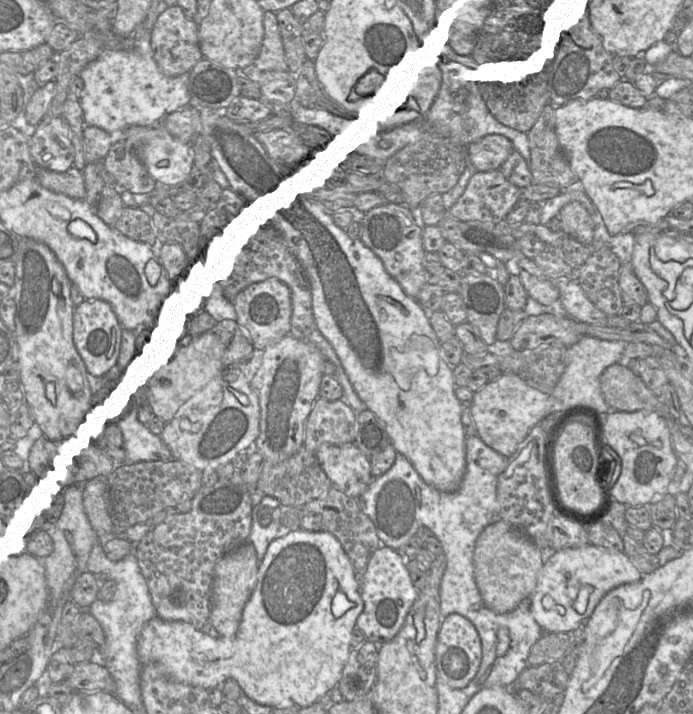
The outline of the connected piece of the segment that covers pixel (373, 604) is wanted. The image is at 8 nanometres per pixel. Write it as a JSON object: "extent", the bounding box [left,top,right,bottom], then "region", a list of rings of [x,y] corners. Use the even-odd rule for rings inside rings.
{"extent":[357,546,419,644],"region":[[[380,546],[368,561],[363,575],[361,597],[364,608],[357,618],[357,627],[368,641],[375,644],[384,644],[393,640],[404,625],[418,594],[419,592],[412,584],[407,562],[398,551],[387,546]]]}

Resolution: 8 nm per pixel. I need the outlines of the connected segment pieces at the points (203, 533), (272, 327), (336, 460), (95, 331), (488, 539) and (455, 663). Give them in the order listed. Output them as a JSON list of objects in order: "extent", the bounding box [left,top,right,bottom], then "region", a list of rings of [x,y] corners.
[{"extent":[134,472,253,630],"region":[[[235,472],[231,477],[219,479],[213,486],[202,486],[197,494],[191,499],[191,509],[186,513],[177,512],[172,517],[169,517],[162,523],[153,526],[150,531],[134,546],[134,554],[141,573],[146,581],[148,591],[155,608],[156,616],[169,621],[184,621],[191,624],[194,628],[200,630],[205,623],[209,622],[211,611],[211,593],[214,578],[214,567],[217,561],[228,552],[237,548],[241,544],[249,541],[252,523],[252,509],[253,505],[250,500],[248,485],[243,481],[238,472]]]},{"extent":[231,278,292,350],"region":[[[277,278],[254,282],[241,290],[231,301],[236,323],[250,336],[256,350],[264,350],[281,338],[290,335],[292,304],[290,290]]]},{"extent":[315,443,373,498],"region":[[[355,443],[322,444],[315,456],[334,488],[353,498],[360,498],[373,476],[368,456]]]},{"extent":[74,300,129,377],"region":[[[88,300],[74,314],[75,345],[88,372],[96,377],[104,377],[114,366],[125,366],[129,332],[122,328],[114,306],[107,301]]]},{"extent":[474,520,542,614],"region":[[[504,520],[487,525],[476,539],[474,579],[484,604],[497,614],[508,613],[523,599],[531,597],[542,566],[540,550],[534,541]]]},{"extent":[435,614,482,689],"region":[[[460,614],[442,620],[435,647],[438,675],[451,687],[462,689],[476,676],[482,660],[482,645],[475,626]]]}]

